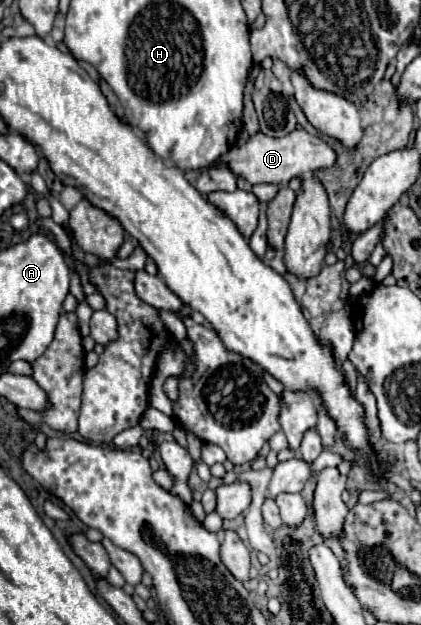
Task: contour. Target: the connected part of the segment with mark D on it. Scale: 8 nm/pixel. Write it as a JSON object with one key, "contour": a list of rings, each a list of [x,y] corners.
{"contour":[[[294,129],[292,133],[280,139],[272,139],[262,133],[256,133],[254,137],[248,139],[246,145],[232,147],[218,161],[224,161],[236,175],[248,179],[252,185],[256,183],[286,185],[294,177],[304,177],[318,169],[330,169],[330,165],[334,165],[334,157],[336,151],[326,141],[322,141],[316,135],[310,135],[304,129]]]}

